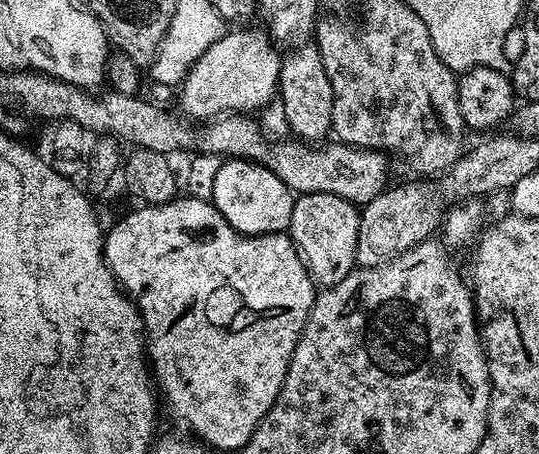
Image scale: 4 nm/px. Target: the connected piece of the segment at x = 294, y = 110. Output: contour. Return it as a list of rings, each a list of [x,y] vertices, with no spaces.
[[[315,44],[300,46],[289,58],[285,57],[281,61],[278,100],[284,104],[282,117],[289,121],[291,133],[297,139],[309,144],[320,144],[333,133],[334,92],[330,88],[330,76],[326,76],[326,68],[322,64],[320,50]]]

